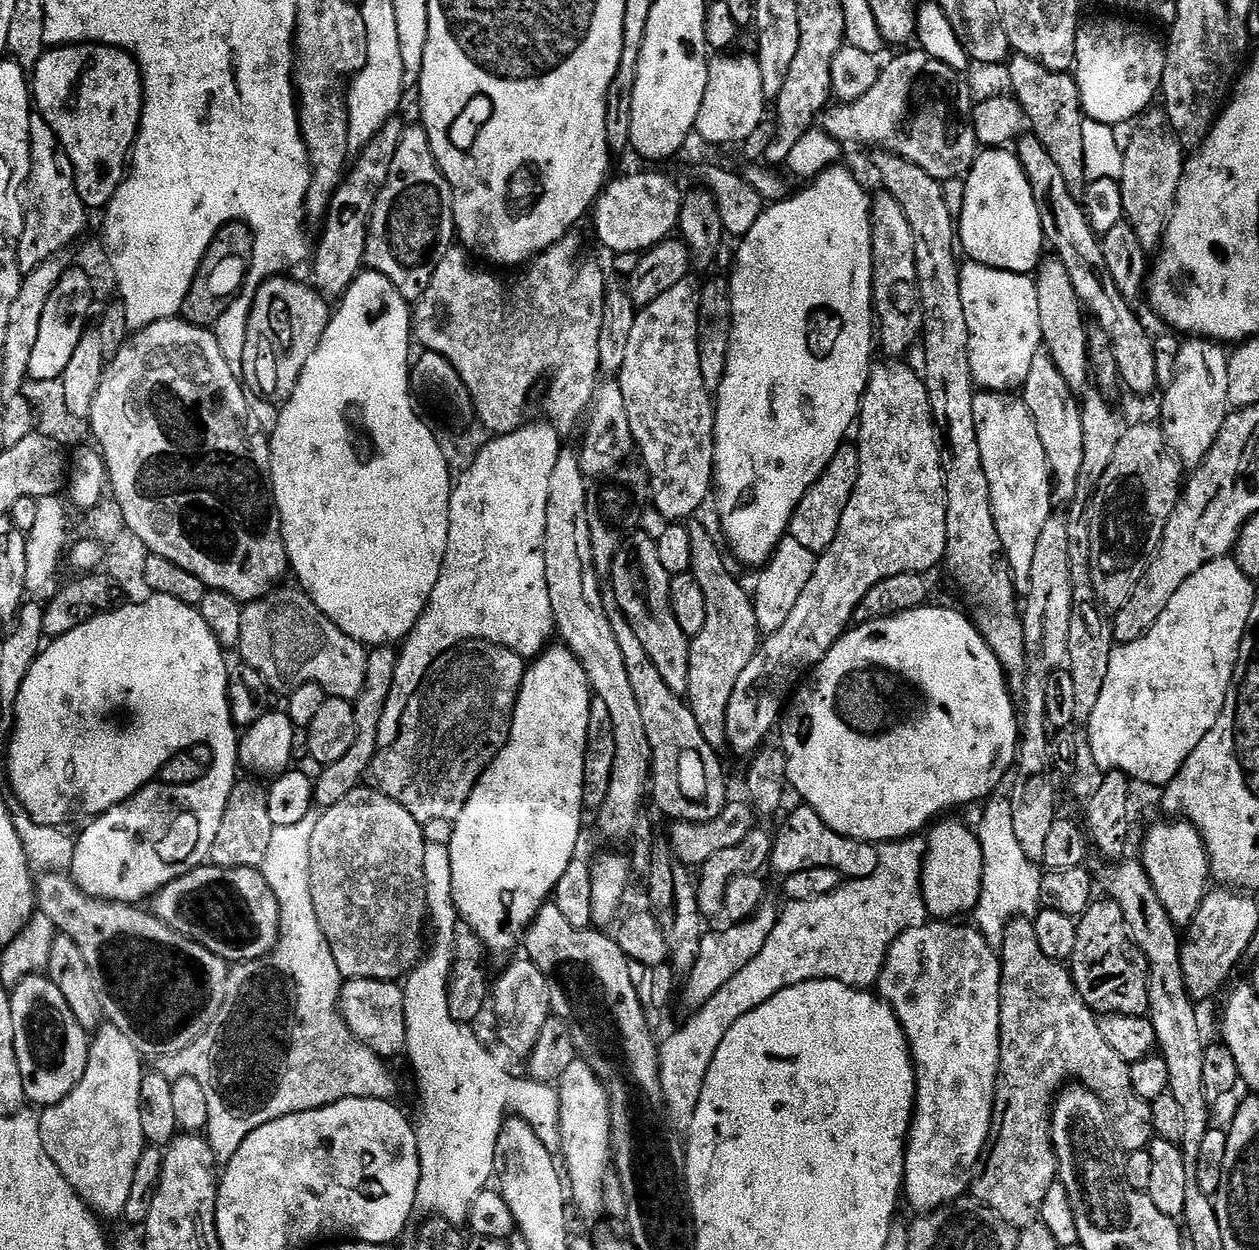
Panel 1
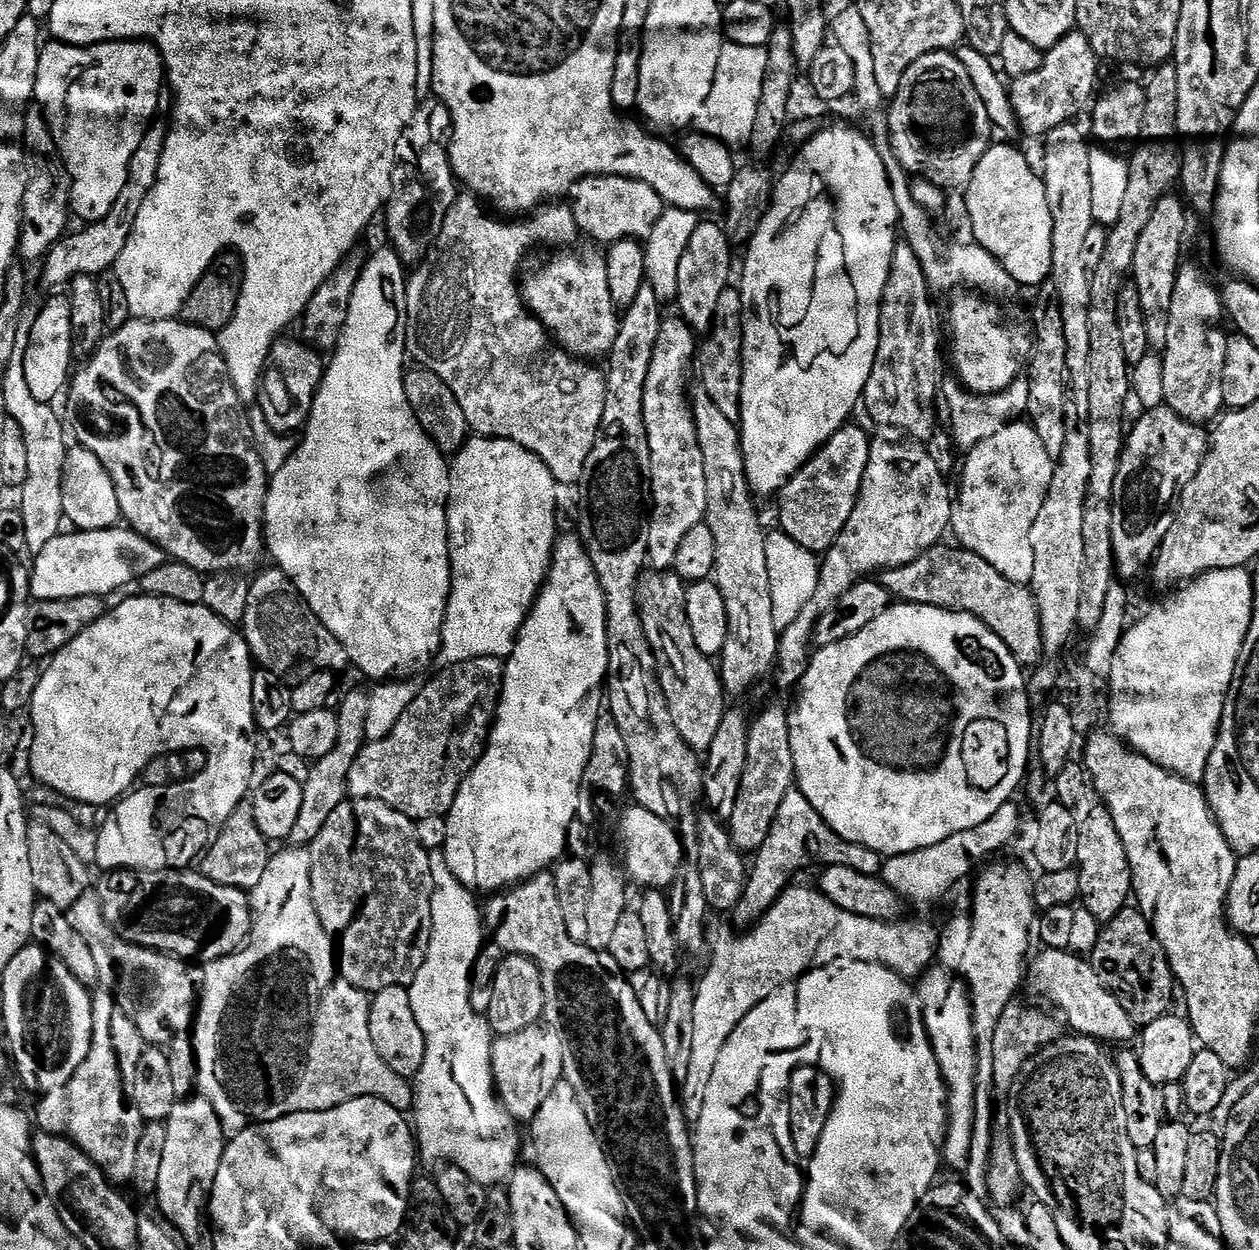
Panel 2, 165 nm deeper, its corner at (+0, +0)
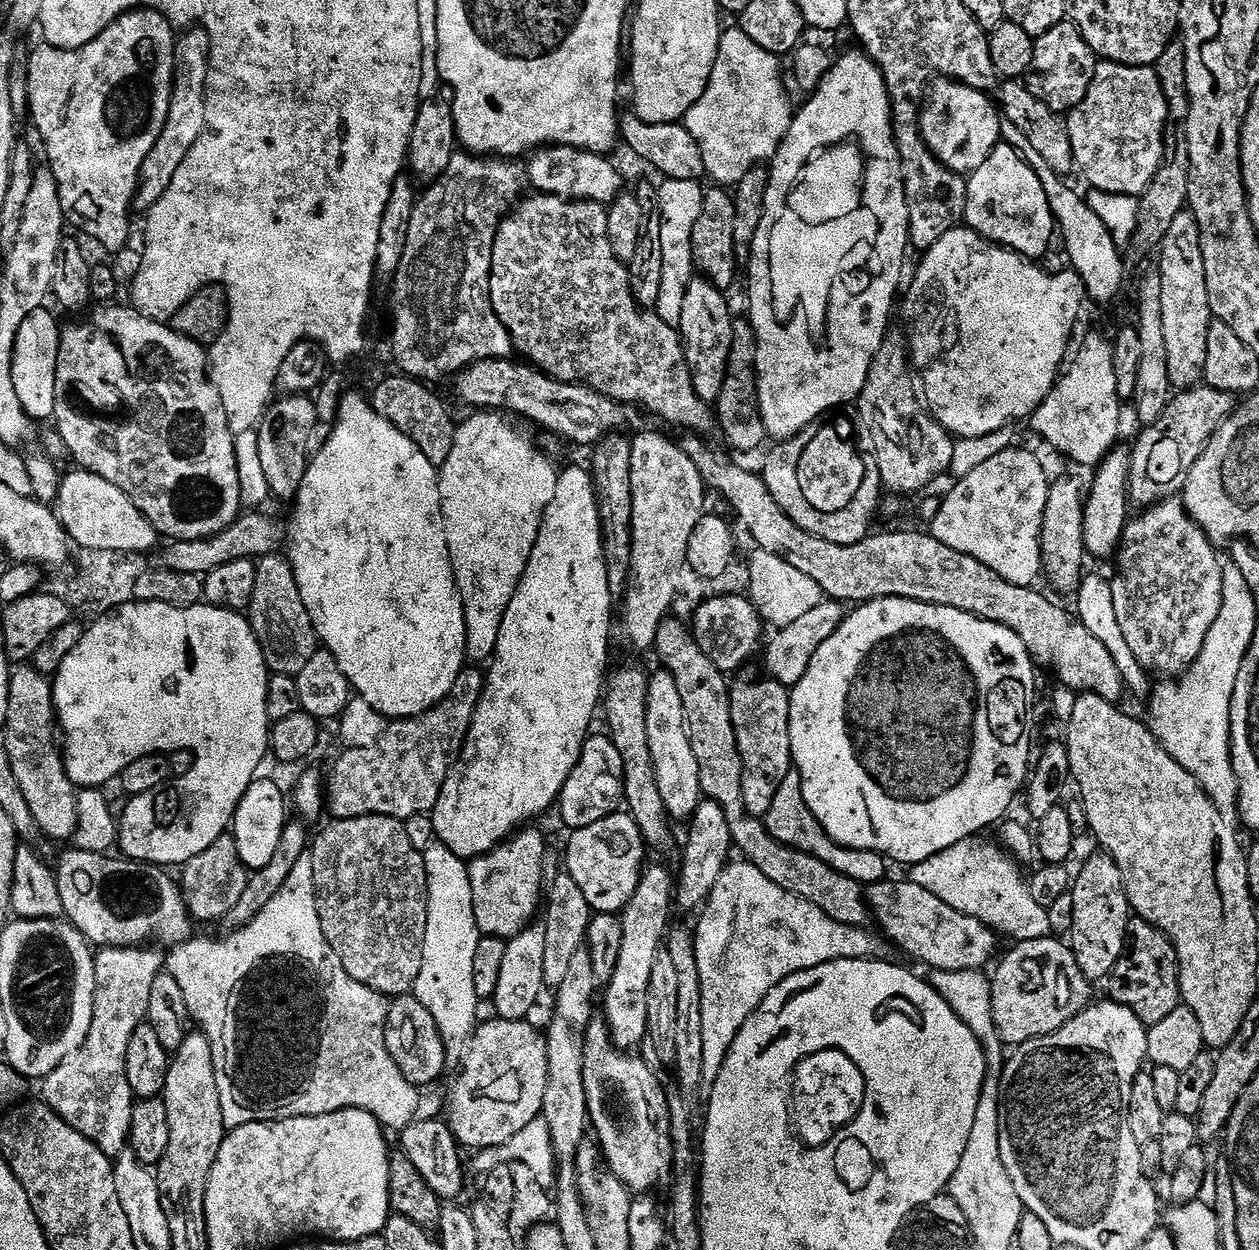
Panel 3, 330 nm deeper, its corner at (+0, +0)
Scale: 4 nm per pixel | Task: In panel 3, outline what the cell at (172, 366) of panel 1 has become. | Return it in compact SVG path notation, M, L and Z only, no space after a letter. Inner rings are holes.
M100 306L89 318L88 324L72 324L60 334L60 353L56 367L56 414L54 431L64 443L67 455L77 460L81 469L95 472L126 493L130 500L156 528L159 535L172 540L197 540L203 536L215 536L230 527L241 515L240 483L238 482L238 458L236 457L236 433L230 430L226 418L226 406L222 406L220 391L212 383L210 356L205 345L178 334L167 323L151 320L131 306Z

